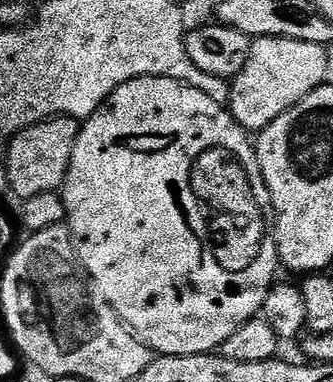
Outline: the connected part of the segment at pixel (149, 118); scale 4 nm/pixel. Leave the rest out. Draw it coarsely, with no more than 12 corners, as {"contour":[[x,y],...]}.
{"contour":[[143,75],[62,188],[98,294],[212,353],[277,282],[276,210],[225,104]]}

